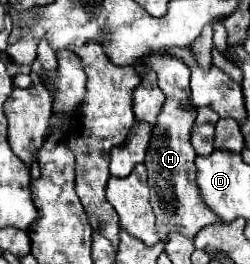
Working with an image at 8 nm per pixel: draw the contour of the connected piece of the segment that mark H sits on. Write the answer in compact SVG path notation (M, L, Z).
M154 53L146 57L148 65L158 73L158 85L166 95L164 107L158 115L158 123L152 127L150 147L146 151L146 169L148 169L148 185L150 185L150 203L156 213L156 229L162 243L166 243L166 235L180 233L190 239L202 227L220 223L218 215L214 215L196 187L196 167L194 167L194 149L190 143L190 131L196 117L196 109L190 101L190 67L174 55Z

